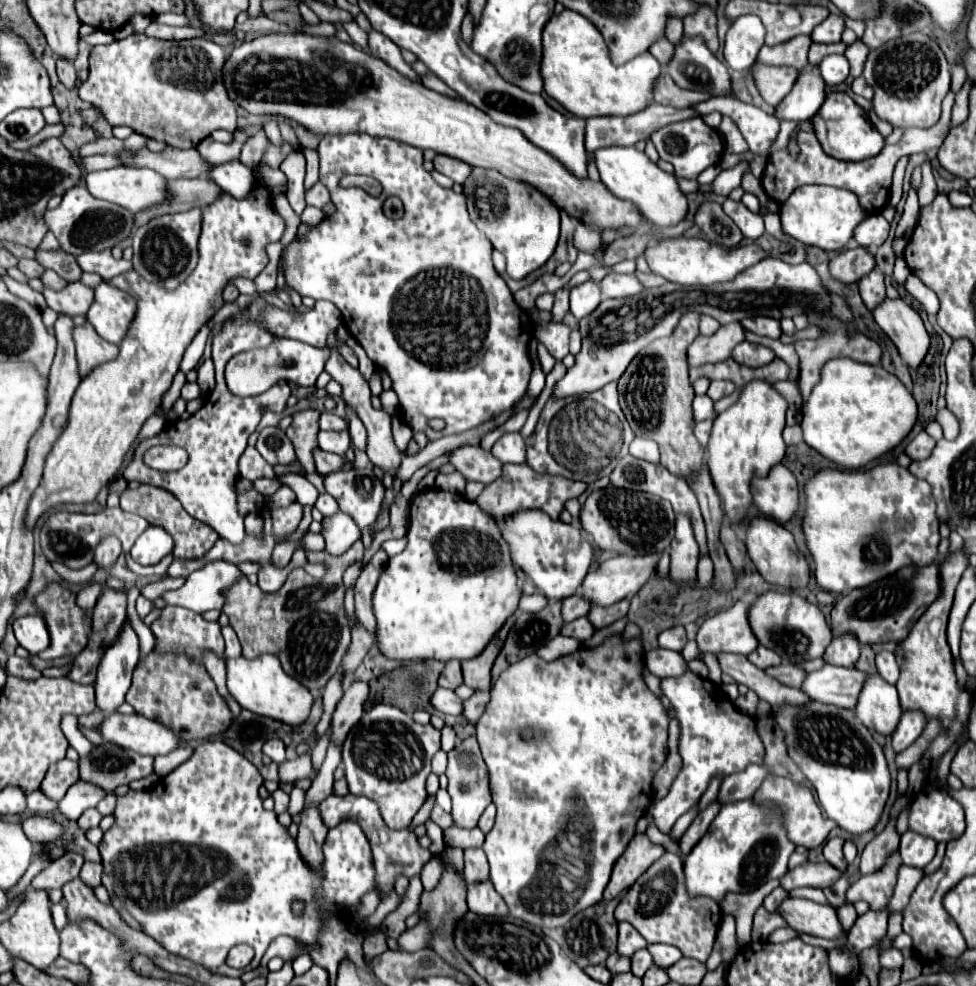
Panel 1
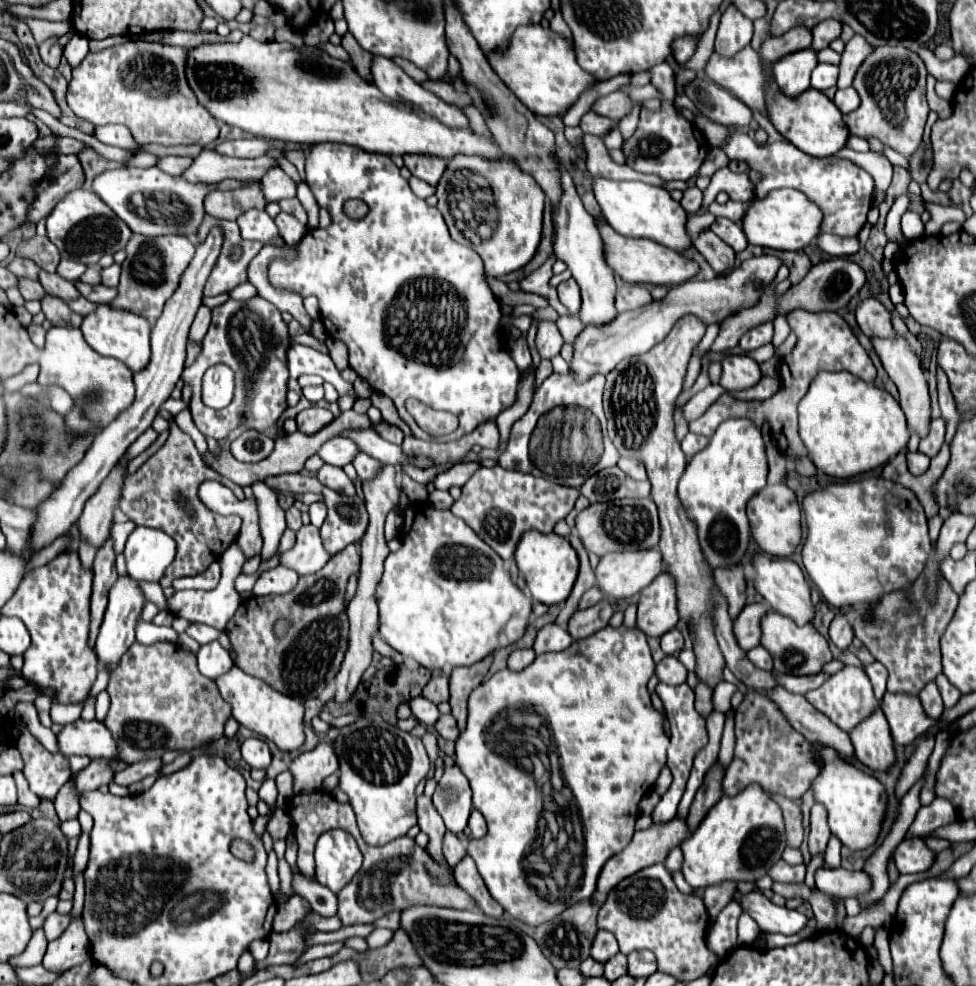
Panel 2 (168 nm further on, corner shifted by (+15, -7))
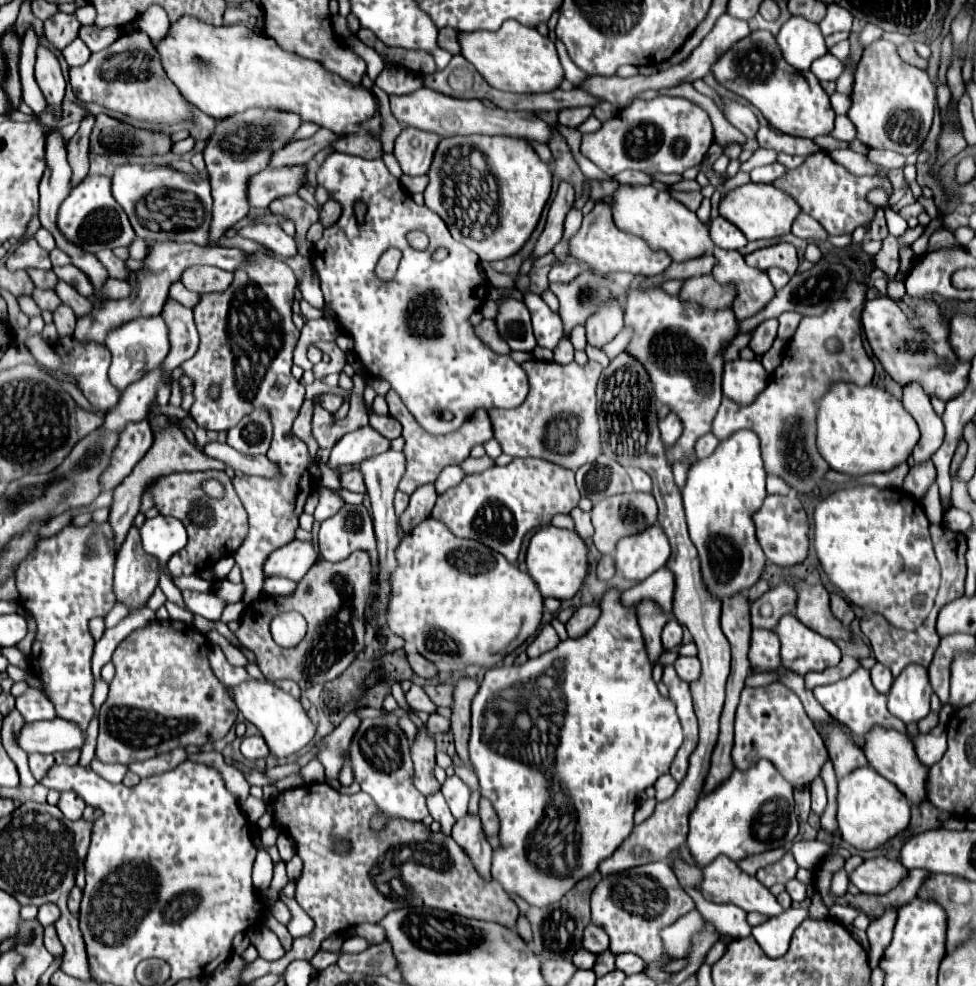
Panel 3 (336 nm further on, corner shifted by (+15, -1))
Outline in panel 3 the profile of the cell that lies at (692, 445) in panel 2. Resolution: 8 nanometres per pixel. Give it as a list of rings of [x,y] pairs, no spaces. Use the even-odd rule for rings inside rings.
[[[713,433],[703,435],[703,437],[697,441],[697,445],[695,445],[695,449],[697,449],[697,457],[699,457],[699,459],[709,457],[709,455],[717,449],[717,443],[719,443],[719,439],[715,439]]]

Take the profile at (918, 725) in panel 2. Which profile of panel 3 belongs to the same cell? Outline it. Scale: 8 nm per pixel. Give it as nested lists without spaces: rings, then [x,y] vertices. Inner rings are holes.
[[[907,665],[899,677],[895,677],[889,693],[889,711],[903,723],[915,723],[929,713],[929,699],[933,687],[929,673],[923,665]]]

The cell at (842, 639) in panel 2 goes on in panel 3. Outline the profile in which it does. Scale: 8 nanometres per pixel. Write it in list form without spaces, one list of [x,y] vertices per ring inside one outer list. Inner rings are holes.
[[[831,593],[831,609],[833,609],[833,615],[837,615],[837,619],[843,621],[843,623],[847,623],[847,625],[855,619],[855,613],[853,613],[849,601],[845,601],[837,593]]]

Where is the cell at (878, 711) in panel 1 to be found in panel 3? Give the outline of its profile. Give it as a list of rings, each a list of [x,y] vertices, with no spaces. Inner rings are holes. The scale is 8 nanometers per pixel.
[[[875,727],[871,733],[865,735],[863,751],[867,755],[869,765],[879,775],[883,775],[891,783],[895,783],[899,787],[899,791],[903,791],[911,803],[919,805],[919,803],[927,801],[927,775],[929,775],[929,767],[925,767],[923,763],[917,761],[915,749],[913,749],[911,741],[903,733],[891,731],[891,729],[883,729],[883,727]]]

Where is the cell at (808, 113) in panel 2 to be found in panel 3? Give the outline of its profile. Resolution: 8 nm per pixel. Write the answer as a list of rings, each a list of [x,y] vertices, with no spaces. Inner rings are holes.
[[[751,31],[749,39],[733,43],[733,47],[729,47],[729,51],[725,51],[725,55],[721,55],[713,65],[713,77],[727,91],[757,107],[769,125],[781,133],[813,139],[833,131],[835,113],[831,109],[829,95],[811,71],[793,71],[793,67],[785,63],[781,49],[769,31]]]

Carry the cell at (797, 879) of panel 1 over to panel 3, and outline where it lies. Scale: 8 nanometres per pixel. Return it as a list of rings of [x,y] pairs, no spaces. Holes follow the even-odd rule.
[[[877,857],[863,861],[851,875],[851,881],[859,887],[861,893],[873,893],[873,895],[885,895],[891,889],[901,883],[901,879],[909,871],[901,867],[897,859]]]

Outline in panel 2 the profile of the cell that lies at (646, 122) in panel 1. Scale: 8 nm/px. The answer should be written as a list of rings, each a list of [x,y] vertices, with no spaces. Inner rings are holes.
[[[589,111],[589,113],[585,113],[583,117],[581,117],[581,125],[579,125],[581,129],[583,129],[583,133],[587,133],[587,135],[597,135],[597,137],[605,137],[609,131],[613,131],[615,127],[617,127],[617,123],[613,121],[613,119],[609,119],[609,117],[603,117],[603,115],[597,115],[595,111]]]

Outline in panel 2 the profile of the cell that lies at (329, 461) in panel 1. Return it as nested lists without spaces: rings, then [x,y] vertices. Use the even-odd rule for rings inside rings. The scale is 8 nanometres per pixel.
[[[323,465],[315,475],[317,475],[317,479],[319,479],[323,485],[327,485],[327,487],[331,487],[331,489],[335,489],[335,491],[341,491],[341,493],[345,493],[345,495],[355,495],[355,487],[353,487],[351,479],[345,475],[345,471],[343,471],[341,467]]]

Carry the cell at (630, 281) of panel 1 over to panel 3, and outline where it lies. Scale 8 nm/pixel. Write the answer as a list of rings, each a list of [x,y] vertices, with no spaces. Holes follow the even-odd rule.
[[[633,289],[633,291],[629,293],[629,299],[627,299],[625,327],[631,327],[631,329],[633,329],[633,339],[629,341],[629,347],[627,347],[625,351],[631,353],[631,355],[645,367],[645,371],[649,371],[649,381],[653,383],[653,395],[655,395],[655,399],[657,399],[661,405],[667,405],[669,411],[675,413],[675,415],[681,419],[681,423],[683,423],[683,433],[681,433],[681,437],[677,439],[677,443],[673,443],[671,447],[667,447],[667,455],[665,455],[665,457],[669,459],[669,465],[675,465],[675,463],[679,463],[679,461],[689,461],[689,465],[693,465],[693,463],[697,461],[697,455],[695,455],[695,451],[693,451],[695,441],[697,441],[701,435],[705,435],[705,433],[711,431],[713,415],[717,413],[717,407],[721,405],[721,399],[723,399],[723,393],[721,393],[721,375],[723,375],[723,365],[725,365],[725,361],[723,361],[723,351],[725,351],[727,345],[733,341],[733,337],[739,335],[739,331],[737,331],[737,317],[733,315],[733,309],[731,309],[731,307],[725,307],[725,309],[721,309],[721,311],[713,311],[713,309],[709,309],[709,307],[701,307],[699,303],[683,301],[679,295],[669,295],[669,293],[665,293],[663,289],[649,289],[649,291],[637,291],[637,289]]]

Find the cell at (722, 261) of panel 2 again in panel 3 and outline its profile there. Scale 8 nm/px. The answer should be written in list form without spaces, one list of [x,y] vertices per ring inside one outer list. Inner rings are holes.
[[[715,247],[713,255],[717,257],[717,265],[713,269],[713,277],[719,281],[719,283],[735,283],[737,285],[737,299],[733,303],[733,311],[735,311],[735,317],[741,321],[741,319],[749,319],[753,317],[757,311],[763,311],[767,307],[767,303],[773,299],[775,295],[775,289],[767,277],[765,271],[761,269],[755,269],[755,267],[749,267],[743,259],[743,255],[739,251],[725,251],[725,249],[719,249]]]

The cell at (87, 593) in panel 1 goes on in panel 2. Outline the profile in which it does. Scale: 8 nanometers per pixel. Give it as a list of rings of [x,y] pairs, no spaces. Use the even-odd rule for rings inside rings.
[[[81,543],[81,547],[79,547],[79,559],[81,559],[83,569],[91,569],[93,559],[95,559],[95,553],[97,553],[97,551],[95,551],[95,547]]]

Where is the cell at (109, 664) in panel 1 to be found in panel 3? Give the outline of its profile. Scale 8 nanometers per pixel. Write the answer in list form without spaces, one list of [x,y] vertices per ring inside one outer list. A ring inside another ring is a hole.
[[[131,525],[115,565],[115,595],[131,611],[141,609],[157,587],[157,559],[141,551],[139,527]]]

